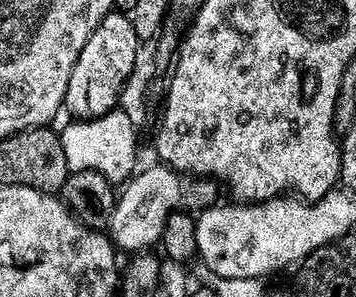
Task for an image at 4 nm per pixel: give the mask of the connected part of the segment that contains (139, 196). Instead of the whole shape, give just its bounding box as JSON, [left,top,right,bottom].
[109,162,217,254]

